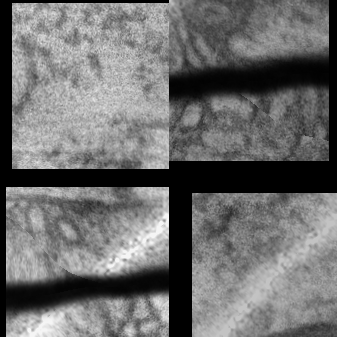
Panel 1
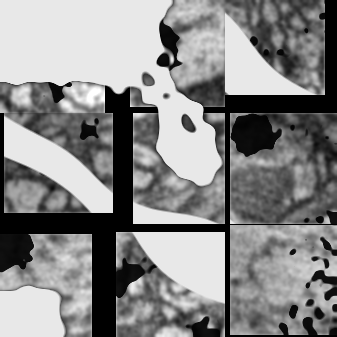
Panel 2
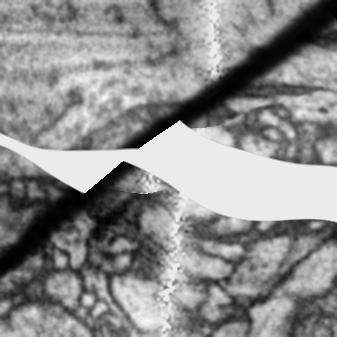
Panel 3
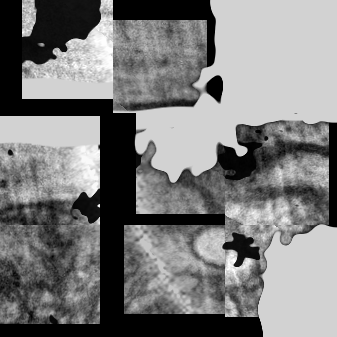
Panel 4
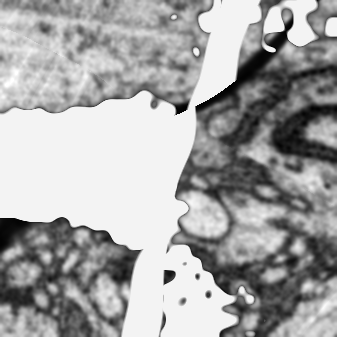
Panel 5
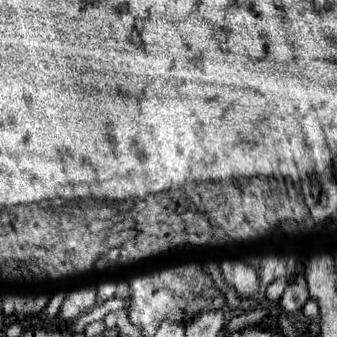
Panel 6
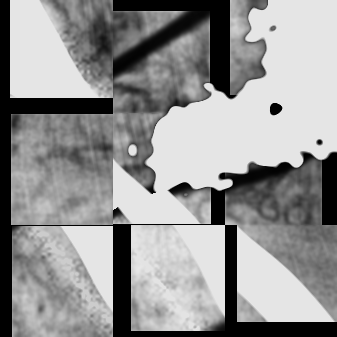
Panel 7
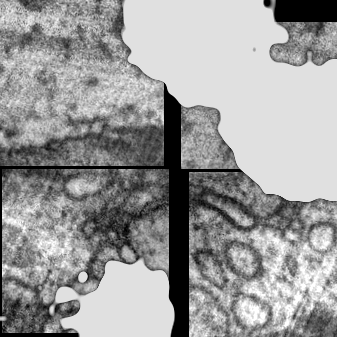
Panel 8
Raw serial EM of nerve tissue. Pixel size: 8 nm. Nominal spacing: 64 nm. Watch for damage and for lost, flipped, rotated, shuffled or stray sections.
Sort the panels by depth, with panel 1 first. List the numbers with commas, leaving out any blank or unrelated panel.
1, 2, 3, 4, 5, 6, 7, 8

